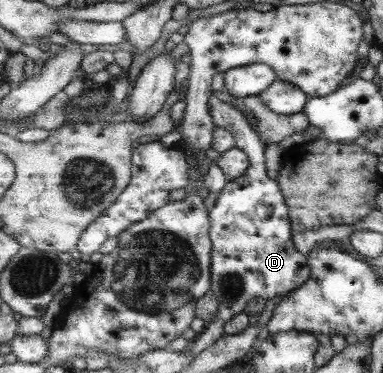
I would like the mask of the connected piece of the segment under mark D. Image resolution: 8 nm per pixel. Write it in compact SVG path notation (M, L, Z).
M210 98L211 113L217 126L235 134L237 147L250 159L250 168L238 179L226 181L213 209L209 212L213 255L211 271L213 286L220 307L218 317L223 324L234 316L244 313L252 298L270 300L287 296L300 287L313 274L308 257L298 252L294 244L293 230L289 219L289 206L281 184L274 180L267 168L266 149L261 136L252 129L246 115L240 109Z

